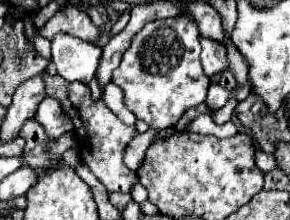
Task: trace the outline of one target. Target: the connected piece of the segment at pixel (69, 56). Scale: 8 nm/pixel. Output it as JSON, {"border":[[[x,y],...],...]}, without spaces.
{"border":[[[58,33],[51,41],[51,55],[62,79],[70,83],[90,83],[98,69],[102,49],[71,35]]]}

